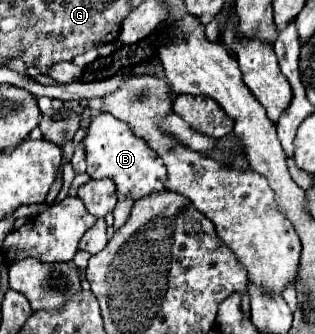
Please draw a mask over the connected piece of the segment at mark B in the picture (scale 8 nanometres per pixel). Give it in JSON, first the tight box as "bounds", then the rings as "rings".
{"bounds":[86,114,166,202],"rings":[[[98,114],[86,132],[86,164],[92,178],[110,178],[116,184],[118,200],[132,198],[138,202],[144,196],[166,190],[166,166],[162,158],[148,146],[146,140],[134,136],[130,126],[112,114]]]}

